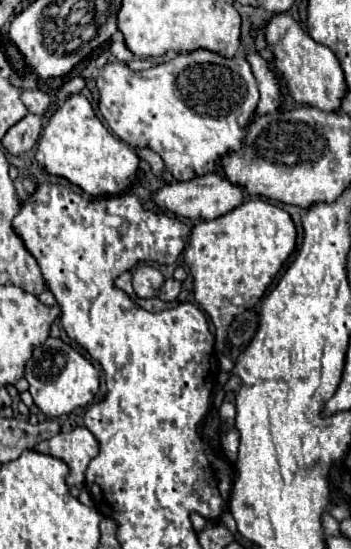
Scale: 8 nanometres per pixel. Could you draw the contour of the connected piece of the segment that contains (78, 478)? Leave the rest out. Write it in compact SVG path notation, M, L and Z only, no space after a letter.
M76 427L70 433L58 433L52 439L38 443L36 451L48 453L68 463L70 475L66 483L74 487L82 487L86 467L98 455L100 447L98 447L98 439L86 427Z

